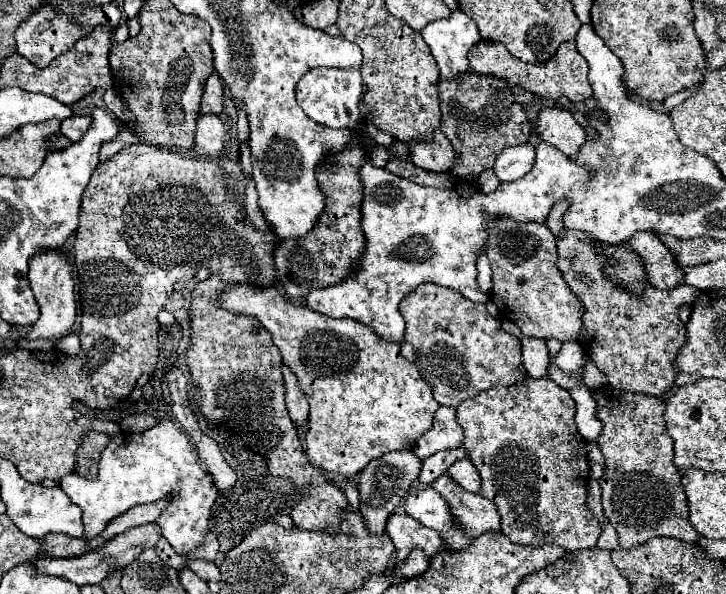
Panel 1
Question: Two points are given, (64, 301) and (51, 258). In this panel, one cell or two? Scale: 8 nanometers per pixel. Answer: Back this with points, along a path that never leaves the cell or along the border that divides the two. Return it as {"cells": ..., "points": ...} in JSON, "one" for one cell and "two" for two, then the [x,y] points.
{"cells":"one","points":[[64,300],[51,285]]}

